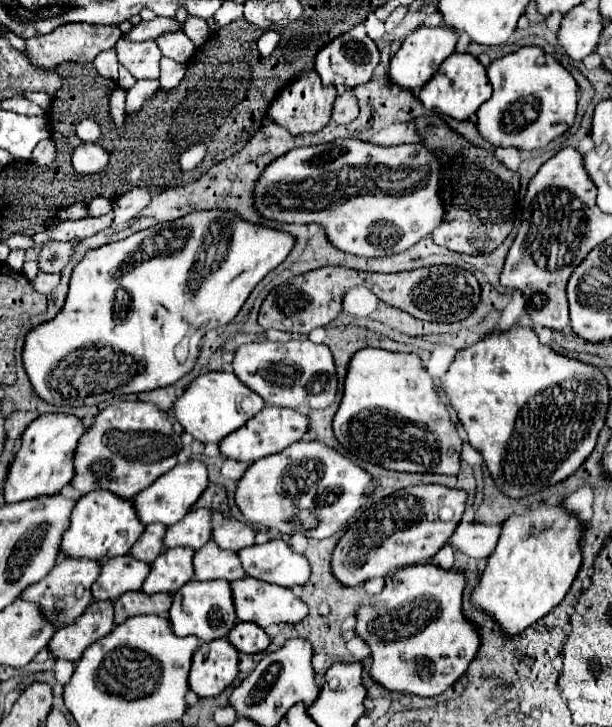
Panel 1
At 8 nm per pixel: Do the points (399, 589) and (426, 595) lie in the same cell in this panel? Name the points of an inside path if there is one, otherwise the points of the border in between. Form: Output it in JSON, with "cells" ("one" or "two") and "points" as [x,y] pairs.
{"cells":"one","points":[[417,591]]}

